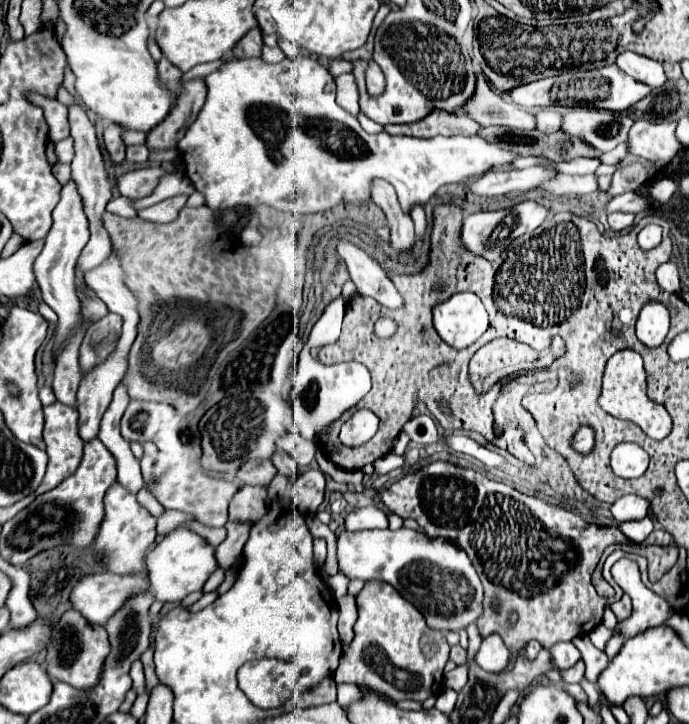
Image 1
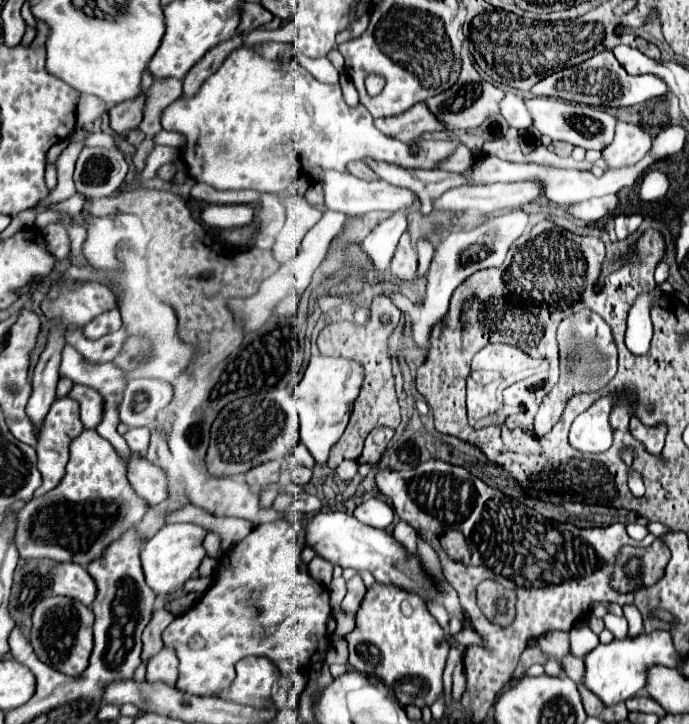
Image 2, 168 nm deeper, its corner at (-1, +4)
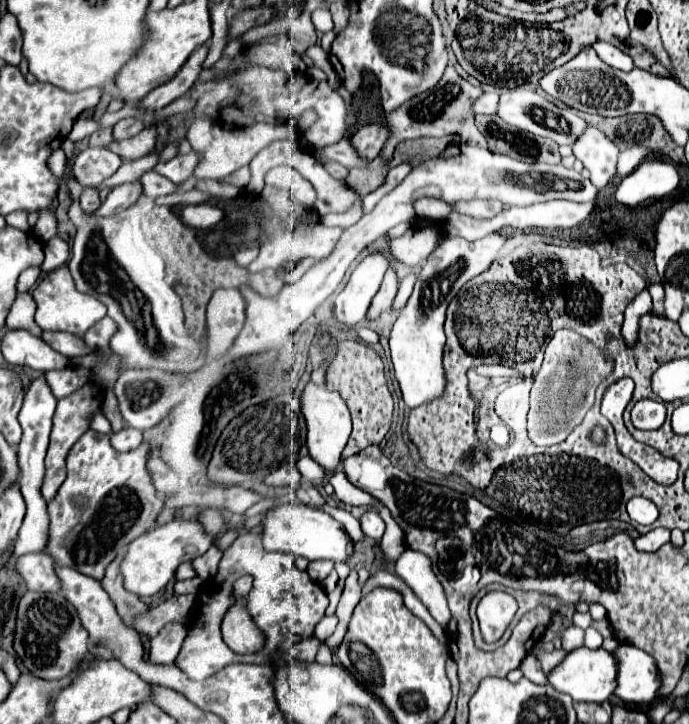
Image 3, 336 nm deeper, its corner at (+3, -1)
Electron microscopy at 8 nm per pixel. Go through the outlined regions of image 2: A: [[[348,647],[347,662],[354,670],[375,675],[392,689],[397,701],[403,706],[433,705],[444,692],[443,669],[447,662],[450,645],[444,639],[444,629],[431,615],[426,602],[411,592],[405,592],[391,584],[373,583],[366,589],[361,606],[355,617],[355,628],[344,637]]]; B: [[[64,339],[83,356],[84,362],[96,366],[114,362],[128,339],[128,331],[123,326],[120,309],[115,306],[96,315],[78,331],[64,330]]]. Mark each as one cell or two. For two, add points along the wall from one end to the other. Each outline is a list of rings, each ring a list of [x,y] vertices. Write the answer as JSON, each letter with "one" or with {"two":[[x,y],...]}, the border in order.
{"A":"one","B":{"two":[[122,326],[96,339],[87,338],[82,333],[82,328]]}}

